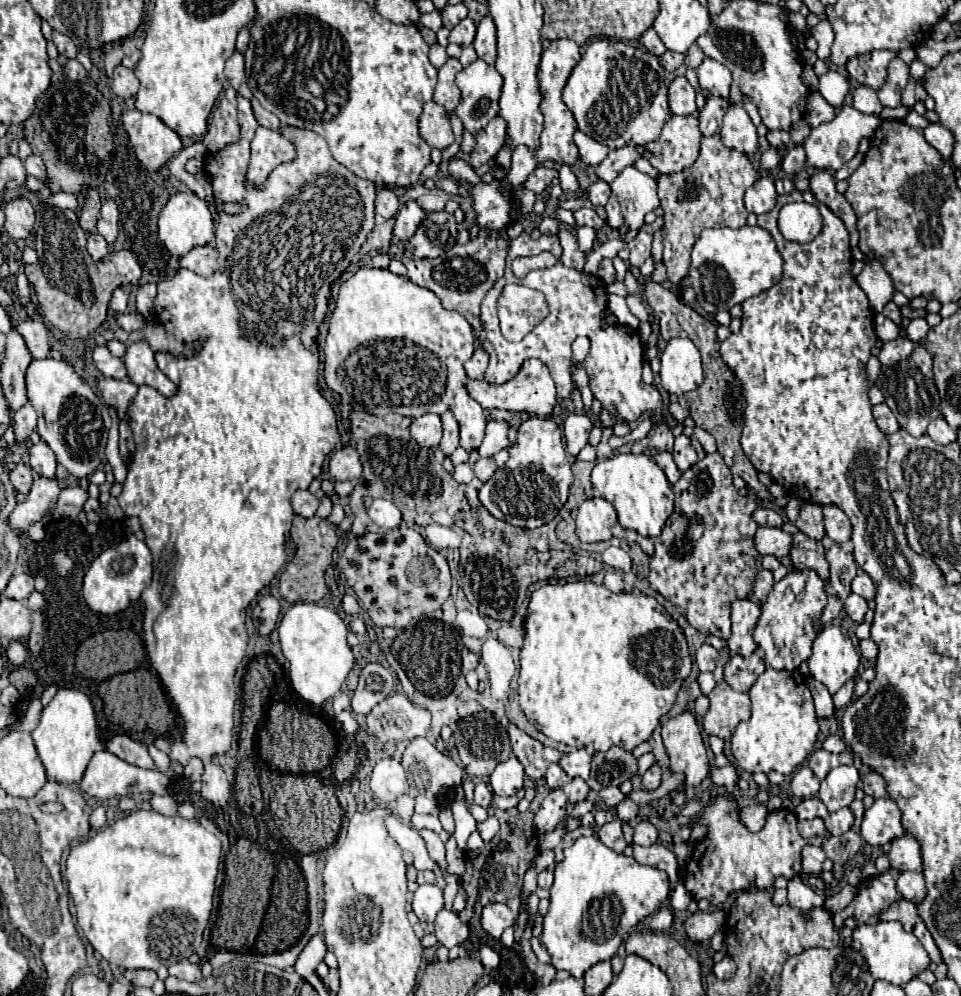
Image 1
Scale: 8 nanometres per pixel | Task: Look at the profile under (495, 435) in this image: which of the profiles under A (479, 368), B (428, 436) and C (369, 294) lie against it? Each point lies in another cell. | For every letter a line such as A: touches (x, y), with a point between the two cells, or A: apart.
A: apart
B: apart
C: touches (484, 433)

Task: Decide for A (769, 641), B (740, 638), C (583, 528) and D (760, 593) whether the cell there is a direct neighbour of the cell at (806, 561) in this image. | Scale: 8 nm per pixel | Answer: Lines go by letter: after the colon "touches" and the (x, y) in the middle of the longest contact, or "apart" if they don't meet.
A: touches (813, 570)
B: apart
C: apart
D: apart

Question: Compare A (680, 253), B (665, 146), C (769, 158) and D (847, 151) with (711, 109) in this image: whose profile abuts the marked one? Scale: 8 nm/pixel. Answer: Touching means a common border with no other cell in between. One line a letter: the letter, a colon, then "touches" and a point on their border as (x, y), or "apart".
A: touches (710, 133)
B: touches (699, 127)
C: apart
D: apart

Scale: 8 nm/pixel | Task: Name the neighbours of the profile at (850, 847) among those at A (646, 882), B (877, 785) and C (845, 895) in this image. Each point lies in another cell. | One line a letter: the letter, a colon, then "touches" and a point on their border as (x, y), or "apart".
A: apart
B: apart
C: apart

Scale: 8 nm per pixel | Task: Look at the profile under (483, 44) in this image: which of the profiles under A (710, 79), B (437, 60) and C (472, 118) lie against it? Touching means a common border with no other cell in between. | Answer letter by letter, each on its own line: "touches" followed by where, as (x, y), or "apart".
A: apart
B: apart
C: touches (486, 62)

